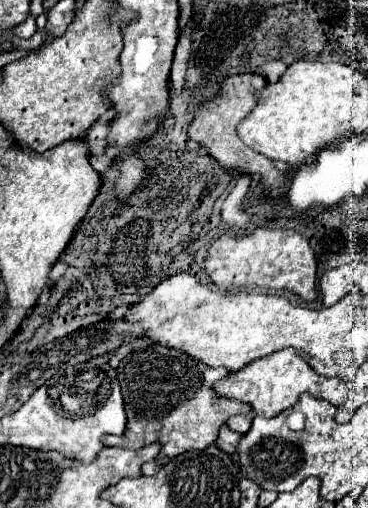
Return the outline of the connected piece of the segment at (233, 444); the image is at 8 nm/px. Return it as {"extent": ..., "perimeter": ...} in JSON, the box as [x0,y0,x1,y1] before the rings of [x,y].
{"extent":[215,426,241,456],"perimeter":[[[221,426],[219,436],[217,436],[217,440],[215,440],[215,446],[221,448],[223,452],[227,452],[229,456],[235,456],[235,450],[237,450],[239,440],[241,440],[241,434],[231,432],[227,426]]]}

